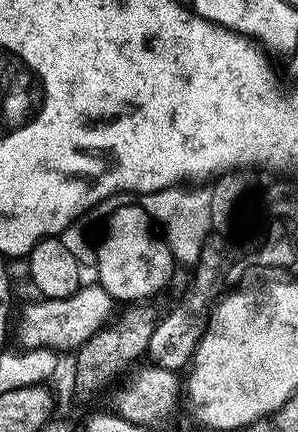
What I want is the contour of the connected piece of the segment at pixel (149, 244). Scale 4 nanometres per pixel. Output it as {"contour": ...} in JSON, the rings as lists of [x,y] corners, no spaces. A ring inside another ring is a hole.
{"contour":[[[130,204],[117,208],[116,211],[107,216],[105,225],[107,225],[107,235],[104,236],[103,243],[98,243],[95,251],[96,264],[94,269],[99,272],[98,285],[103,286],[105,292],[119,304],[151,299],[153,294],[166,286],[167,281],[171,278],[171,273],[177,269],[175,257],[171,254],[167,243],[157,233],[152,218],[138,204]]]}

